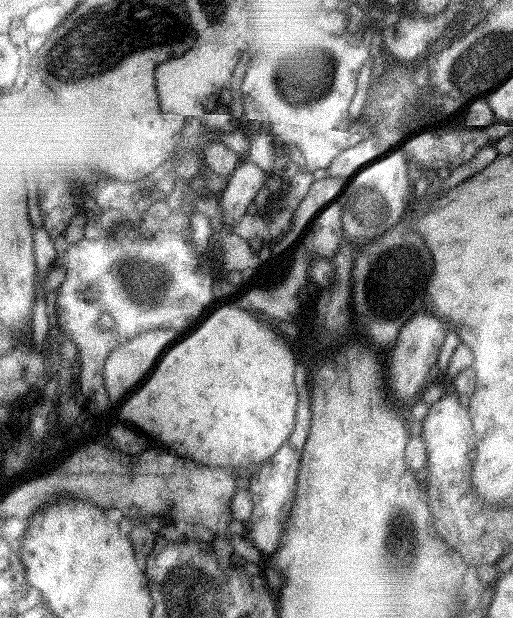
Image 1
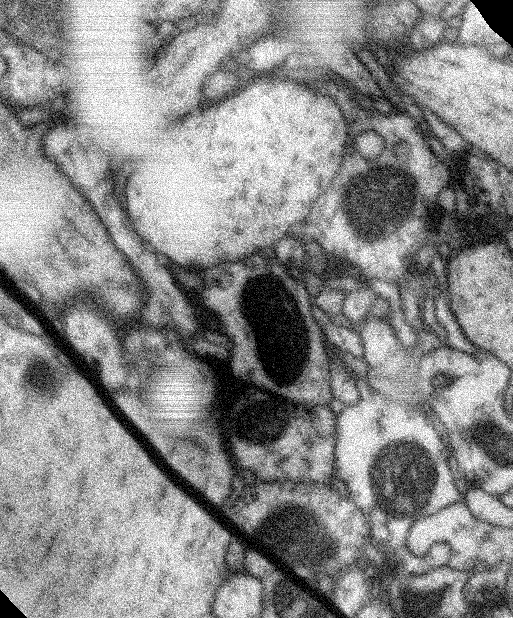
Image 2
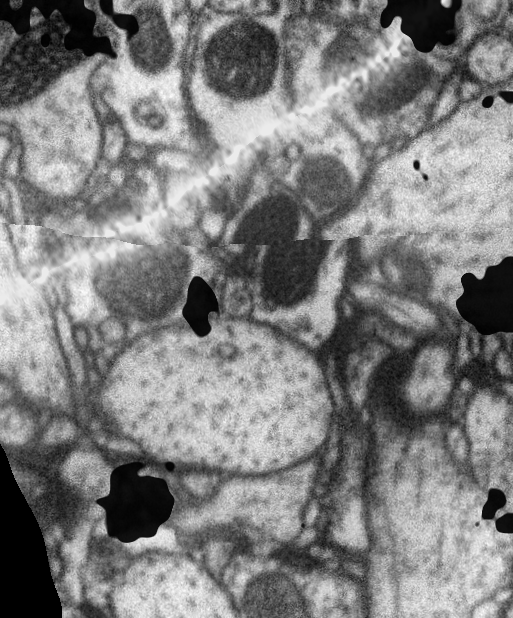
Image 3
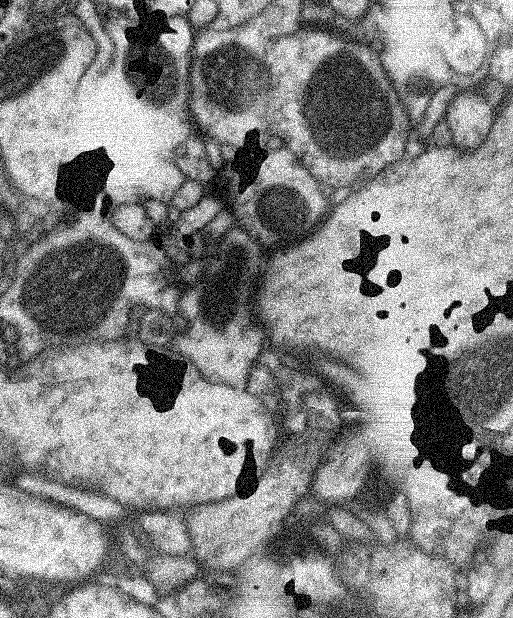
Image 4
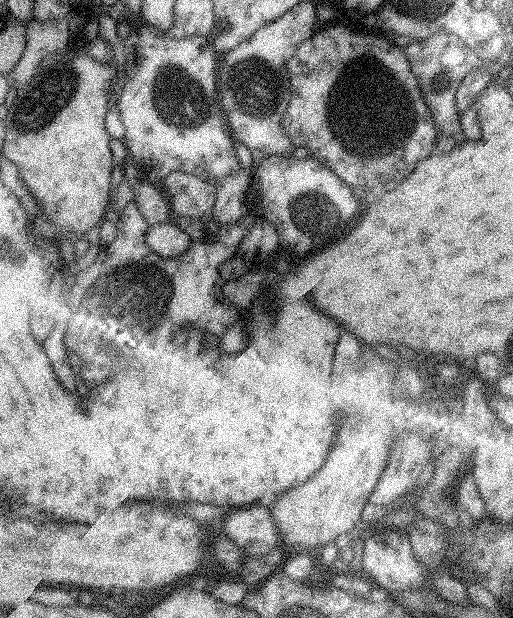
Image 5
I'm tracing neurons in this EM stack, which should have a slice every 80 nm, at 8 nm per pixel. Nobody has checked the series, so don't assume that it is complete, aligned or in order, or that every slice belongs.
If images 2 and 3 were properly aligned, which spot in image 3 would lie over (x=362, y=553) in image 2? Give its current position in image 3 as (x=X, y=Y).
(x=320, y=30)

